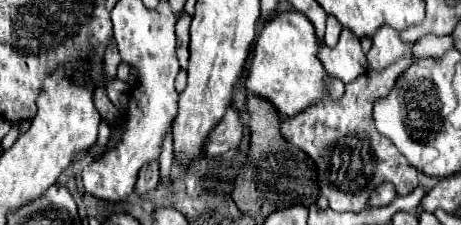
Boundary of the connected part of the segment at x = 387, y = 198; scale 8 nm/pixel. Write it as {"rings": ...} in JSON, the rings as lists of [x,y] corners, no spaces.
{"rings":[[[382,183],[382,185],[378,185],[378,187],[372,191],[372,195],[370,195],[370,199],[368,199],[368,207],[384,207],[384,205],[388,205],[394,197],[396,197],[396,191],[394,191],[392,183]]]}

